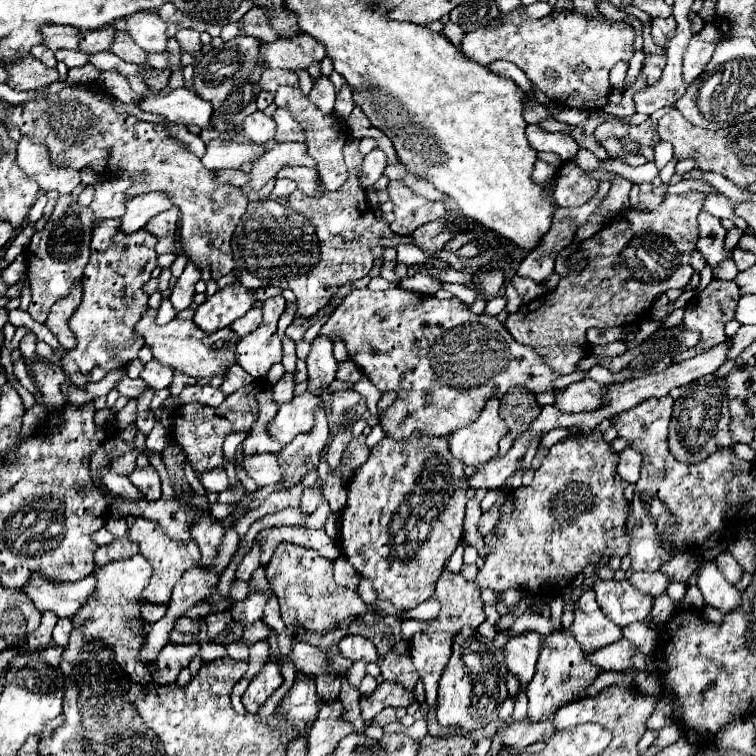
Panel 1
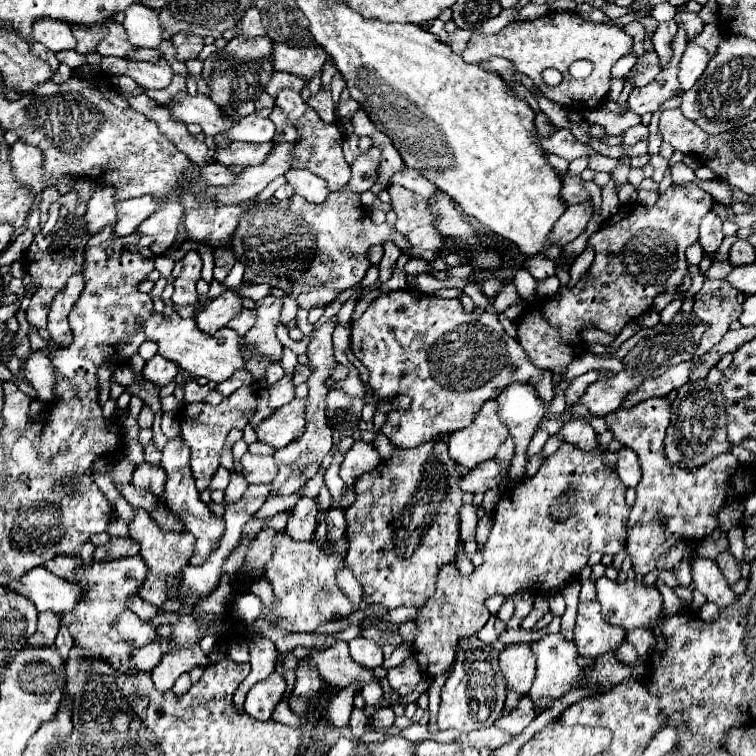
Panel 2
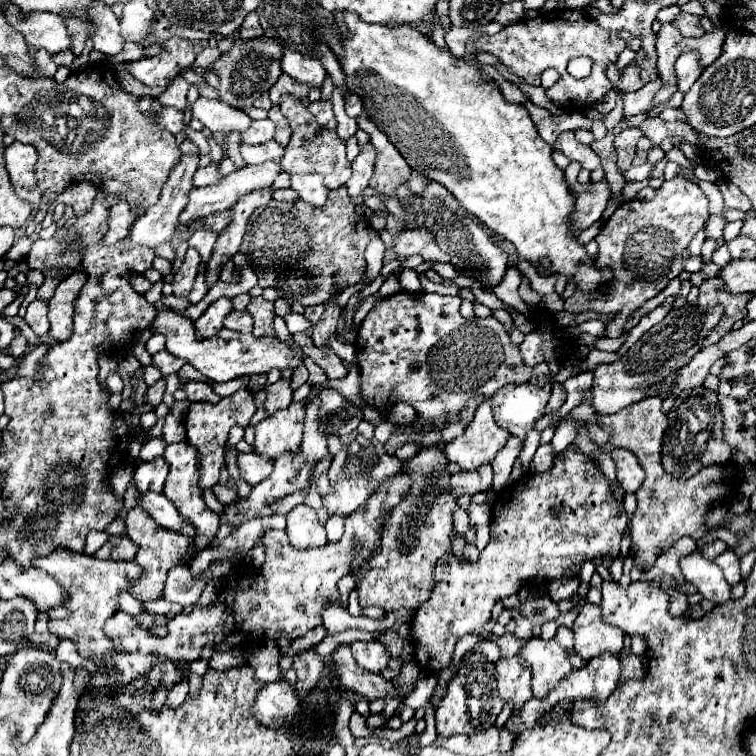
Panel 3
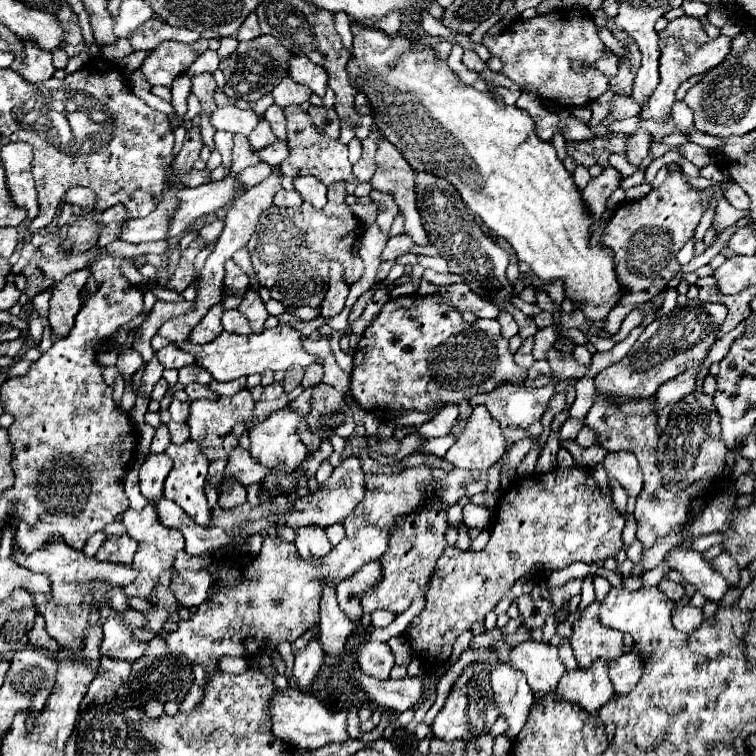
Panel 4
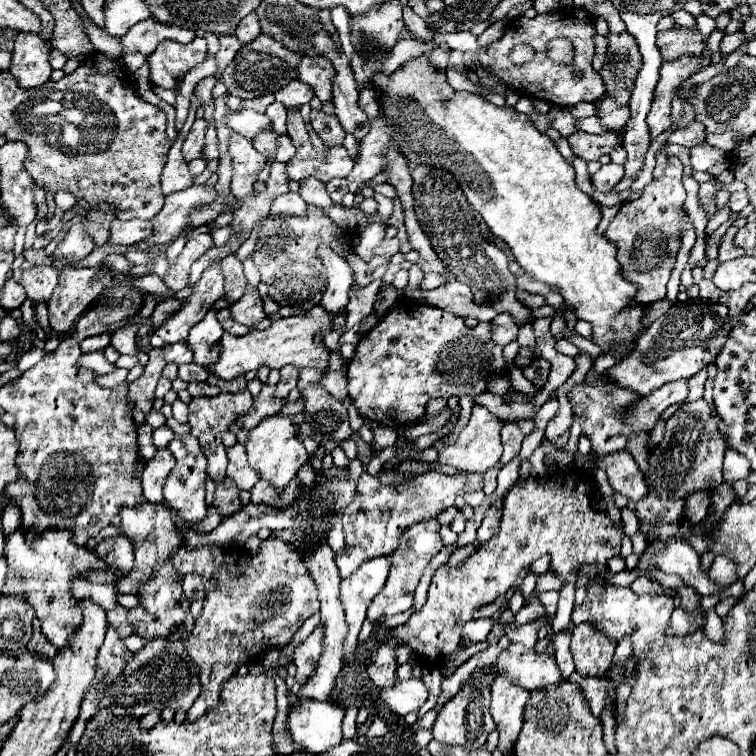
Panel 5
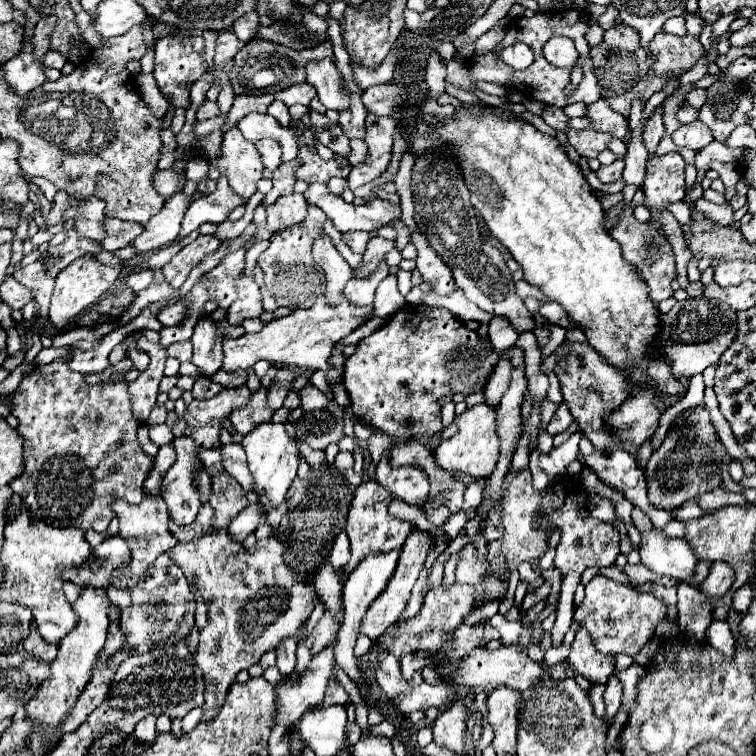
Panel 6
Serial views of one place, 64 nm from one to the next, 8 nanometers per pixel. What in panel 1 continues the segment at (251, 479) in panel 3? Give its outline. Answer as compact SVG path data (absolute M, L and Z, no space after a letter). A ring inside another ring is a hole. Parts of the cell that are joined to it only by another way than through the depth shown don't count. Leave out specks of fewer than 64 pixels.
M254 454L246 456L242 462L244 470L248 476L258 484L258 486L268 486L268 484L278 484L282 480L282 470L276 454Z

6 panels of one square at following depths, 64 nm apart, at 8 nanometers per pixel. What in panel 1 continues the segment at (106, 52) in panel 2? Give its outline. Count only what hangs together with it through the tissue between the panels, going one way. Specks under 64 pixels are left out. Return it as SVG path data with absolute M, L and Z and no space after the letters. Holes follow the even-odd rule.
M116 30L114 34L114 44L110 48L112 52L116 52L116 56L120 56L122 60L126 62L132 62L132 64L138 64L142 68L148 68L148 52L142 50L128 34L122 34Z

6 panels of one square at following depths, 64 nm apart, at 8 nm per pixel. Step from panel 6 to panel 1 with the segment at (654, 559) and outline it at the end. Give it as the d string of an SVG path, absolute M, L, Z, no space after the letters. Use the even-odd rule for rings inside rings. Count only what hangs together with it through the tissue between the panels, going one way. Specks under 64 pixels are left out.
M714 562L702 564L702 568L698 572L698 588L700 588L706 604L718 608L724 614L728 614L740 606L742 592L724 578L724 574L716 568Z

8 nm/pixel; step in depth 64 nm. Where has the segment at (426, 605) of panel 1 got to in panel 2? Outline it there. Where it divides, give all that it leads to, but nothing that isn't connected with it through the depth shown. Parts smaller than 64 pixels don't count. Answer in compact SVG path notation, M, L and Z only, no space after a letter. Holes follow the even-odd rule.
M400 606L396 608L396 610L390 610L384 618L392 620L392 622L396 622L396 624L402 624L402 622L406 622L406 620L416 620L418 612L420 612L418 608Z

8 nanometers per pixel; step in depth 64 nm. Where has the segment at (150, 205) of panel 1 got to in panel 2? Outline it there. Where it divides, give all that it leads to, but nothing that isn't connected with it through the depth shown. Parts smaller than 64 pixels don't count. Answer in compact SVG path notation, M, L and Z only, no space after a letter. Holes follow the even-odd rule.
M140 196L130 200L120 200L120 216L114 224L116 236L128 236L160 208L160 200L154 196Z

